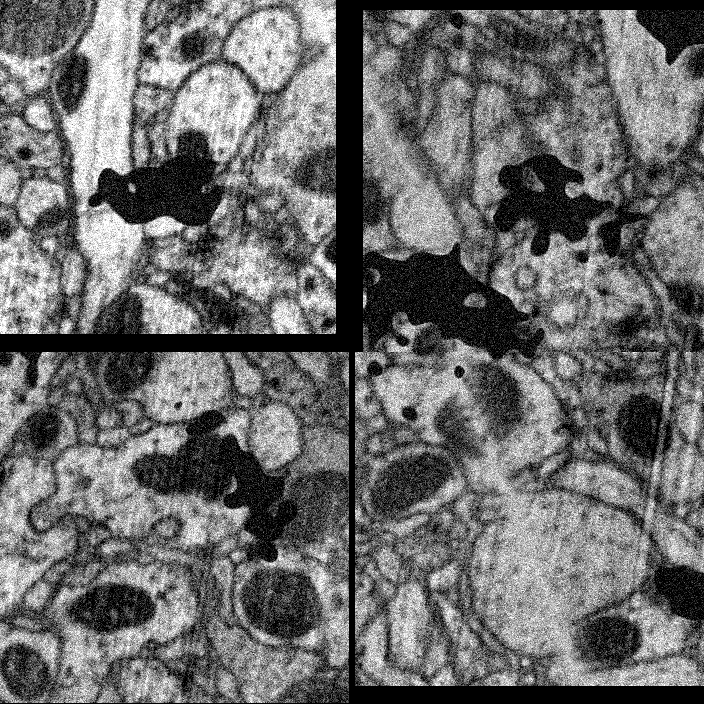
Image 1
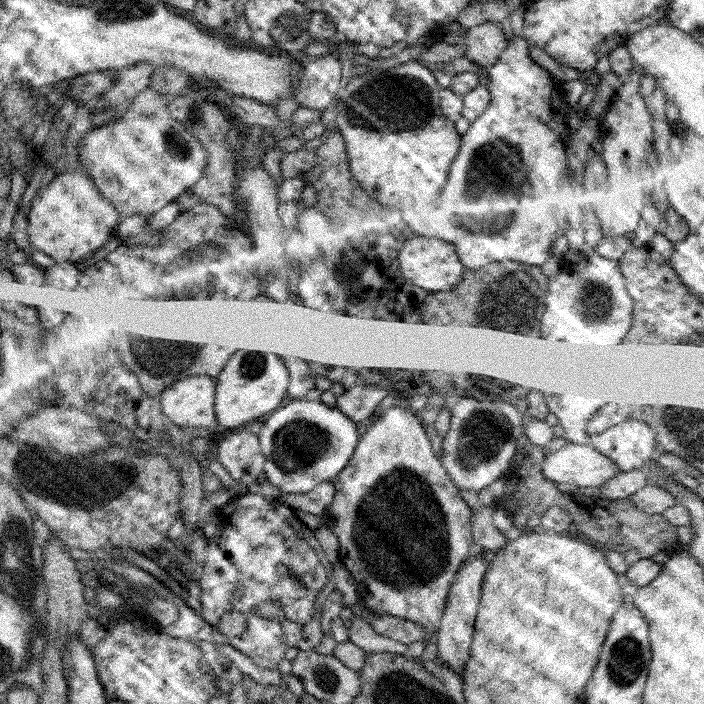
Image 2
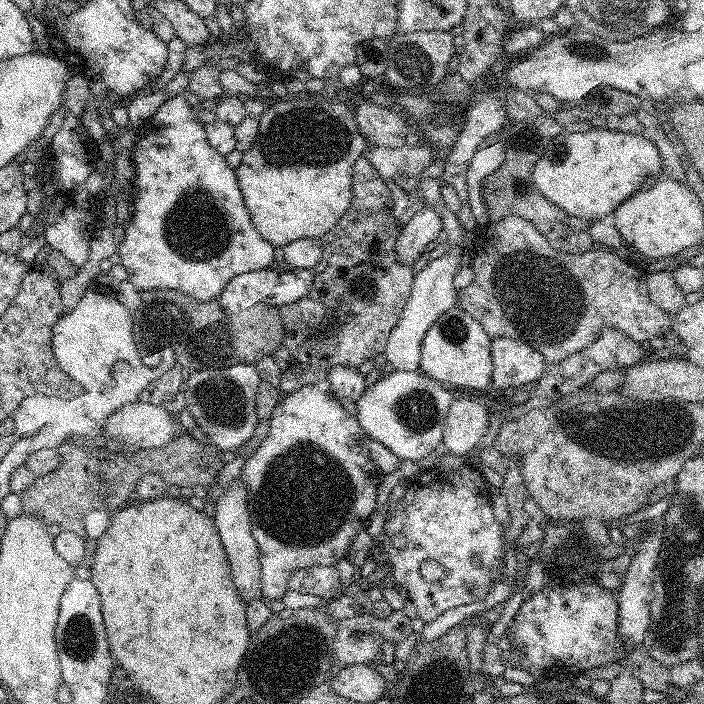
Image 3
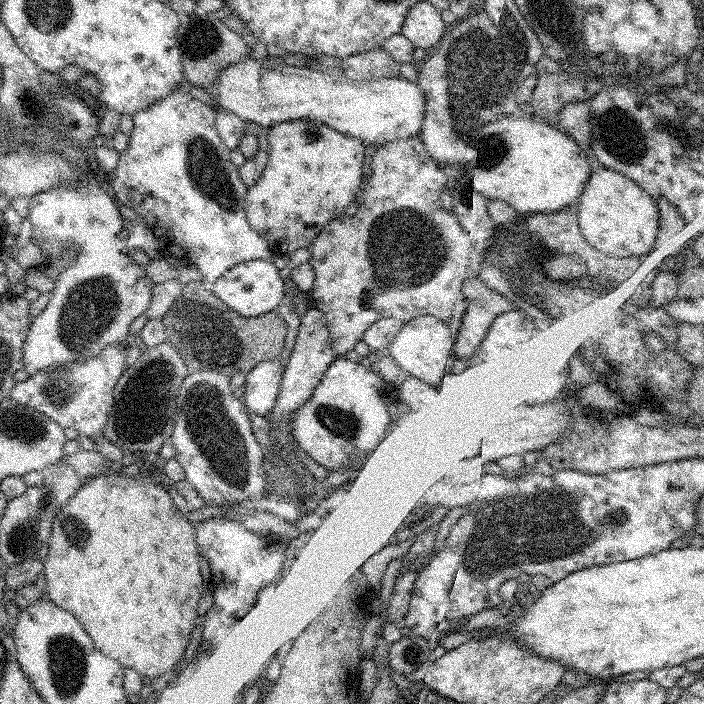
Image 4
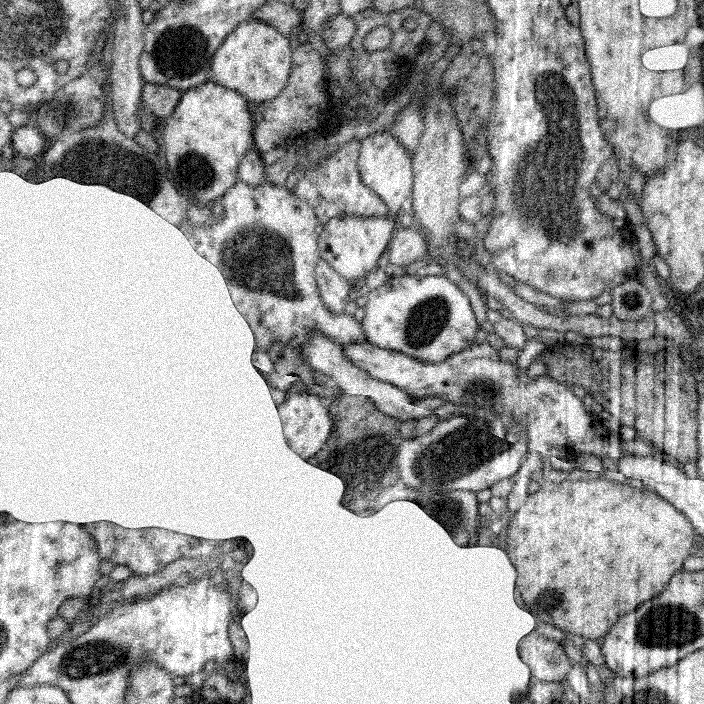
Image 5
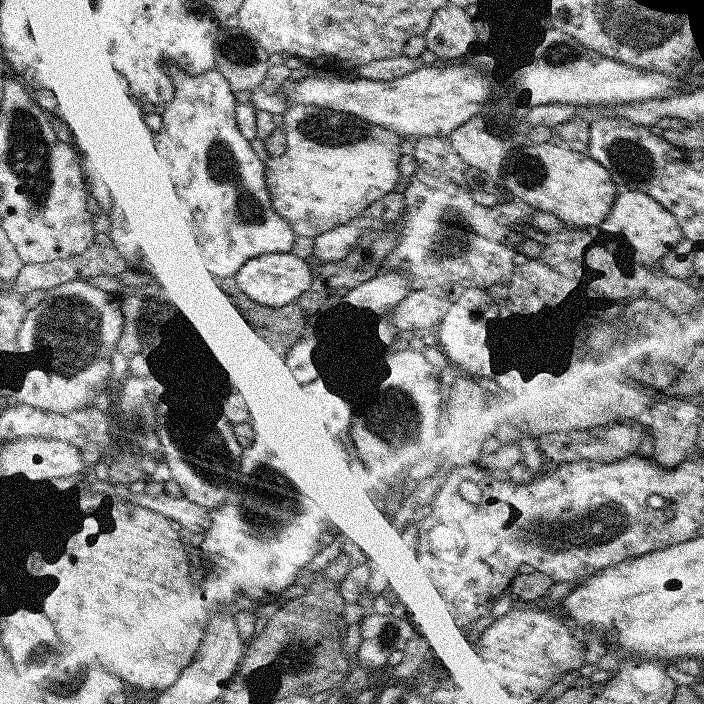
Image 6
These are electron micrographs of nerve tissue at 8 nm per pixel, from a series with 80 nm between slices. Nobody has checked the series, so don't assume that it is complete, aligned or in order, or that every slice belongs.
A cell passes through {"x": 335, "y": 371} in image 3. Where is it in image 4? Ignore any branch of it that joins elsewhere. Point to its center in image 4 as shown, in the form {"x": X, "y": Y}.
{"x": 400, "y": 257}

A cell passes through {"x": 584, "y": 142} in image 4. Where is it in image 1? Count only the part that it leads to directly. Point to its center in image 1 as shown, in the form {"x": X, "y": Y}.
{"x": 149, "y": 99}

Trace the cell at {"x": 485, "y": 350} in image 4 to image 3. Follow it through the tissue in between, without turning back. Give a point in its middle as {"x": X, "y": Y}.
{"x": 514, "y": 363}

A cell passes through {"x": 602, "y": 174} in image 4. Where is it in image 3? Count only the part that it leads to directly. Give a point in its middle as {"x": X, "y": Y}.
{"x": 668, "y": 219}

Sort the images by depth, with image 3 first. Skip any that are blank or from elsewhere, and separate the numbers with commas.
3, 2, 1, 6, 5, 4

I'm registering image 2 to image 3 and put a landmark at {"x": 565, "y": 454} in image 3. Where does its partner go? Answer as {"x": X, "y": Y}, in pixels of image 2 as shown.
{"x": 141, "y": 497}

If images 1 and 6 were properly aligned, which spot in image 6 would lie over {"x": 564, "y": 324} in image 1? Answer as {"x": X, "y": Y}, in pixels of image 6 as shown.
{"x": 429, "y": 541}

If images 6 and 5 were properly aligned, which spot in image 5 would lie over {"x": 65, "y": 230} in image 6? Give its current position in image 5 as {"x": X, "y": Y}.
{"x": 194, "y": 610}

